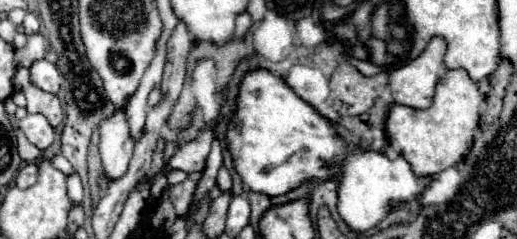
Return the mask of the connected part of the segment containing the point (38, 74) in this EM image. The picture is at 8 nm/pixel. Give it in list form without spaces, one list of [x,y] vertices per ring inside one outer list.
[[[36,60],[32,66],[30,66],[30,84],[38,86],[40,90],[44,92],[50,92],[50,94],[58,94],[60,90],[60,84],[62,84],[62,72],[48,60]]]

